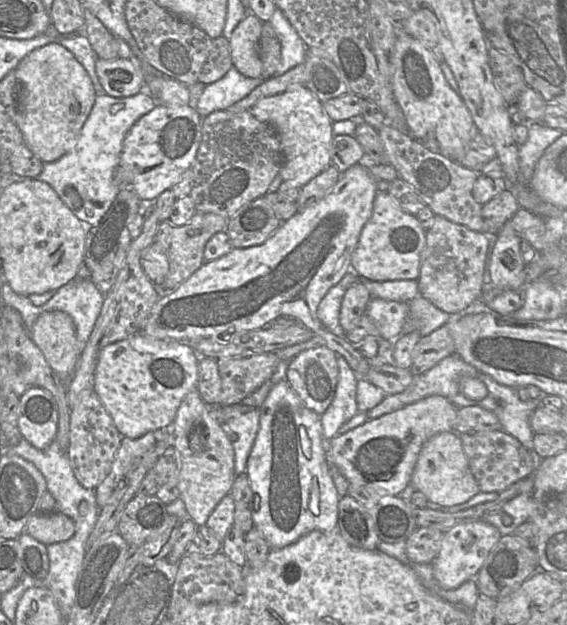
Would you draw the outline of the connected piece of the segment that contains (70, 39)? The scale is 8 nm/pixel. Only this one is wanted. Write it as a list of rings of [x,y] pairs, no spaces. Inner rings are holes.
[[[51,24],[44,34],[49,37],[59,37],[59,44],[67,48],[82,64],[92,81],[96,96],[107,94],[98,80],[95,70],[97,57],[89,40],[84,36],[84,28],[82,32],[77,34],[60,34]]]

